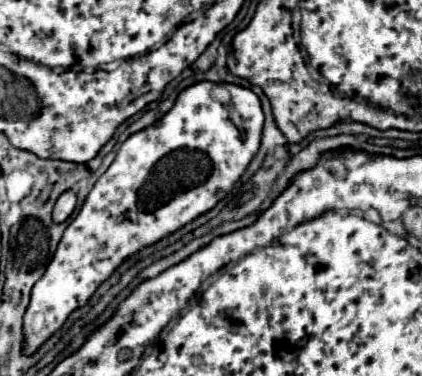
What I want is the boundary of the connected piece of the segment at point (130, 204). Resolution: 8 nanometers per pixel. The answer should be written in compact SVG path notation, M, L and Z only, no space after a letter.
M200 81L184 89L174 107L154 125L142 129L140 133L130 135L116 153L116 159L108 171L96 181L88 193L78 217L68 225L62 235L62 241L56 249L56 257L48 265L44 277L34 285L30 305L24 313L24 353L32 355L54 331L62 327L66 317L82 307L96 287L112 275L112 271L130 255L142 247L156 243L158 239L174 233L182 225L190 223L198 215L210 211L224 195L230 193L232 185L246 171L248 163L258 151L264 113L260 99L254 91L238 87L232 83L220 83L230 95L228 103L214 99L214 89L218 83Z

